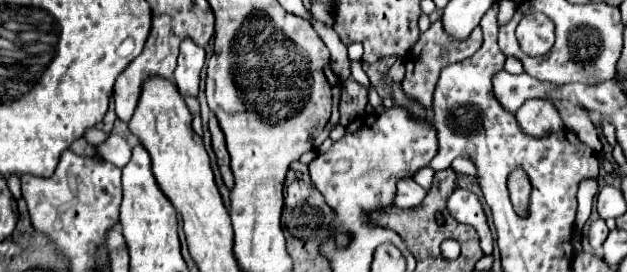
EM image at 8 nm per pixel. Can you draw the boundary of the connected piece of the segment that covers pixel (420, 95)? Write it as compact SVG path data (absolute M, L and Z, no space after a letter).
M441 20L432 23L428 31L420 35L418 43L404 57L406 79L402 81L402 91L406 93L406 97L410 97L410 99L418 101L422 107L430 109L434 87L438 83L440 71L448 65L454 65L454 63L460 63L460 61L472 57L472 53L476 53L480 45L482 45L482 27L476 27L466 41L450 41L450 37L446 37L446 31L444 31Z

